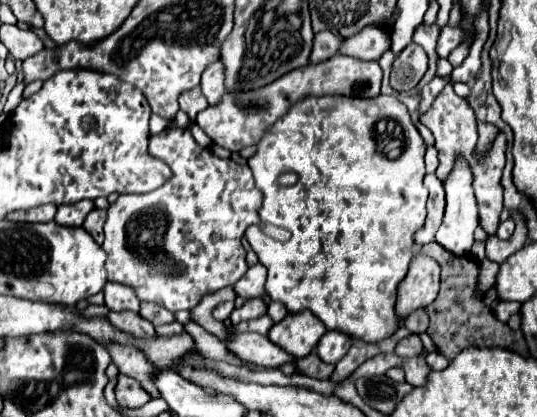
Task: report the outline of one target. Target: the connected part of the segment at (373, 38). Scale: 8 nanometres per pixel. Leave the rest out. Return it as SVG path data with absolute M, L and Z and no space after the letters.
M369 26L361 30L357 36L343 40L339 54L359 60L379 60L379 56L389 50L389 44L391 44L391 34L385 32L385 28Z

